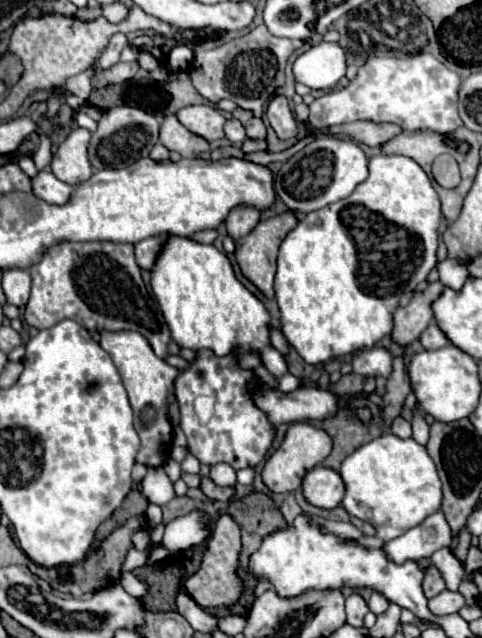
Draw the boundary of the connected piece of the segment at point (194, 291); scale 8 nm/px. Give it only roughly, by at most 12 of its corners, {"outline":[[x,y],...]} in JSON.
{"outline":[[168,235],[150,285],[172,339],[260,351],[270,313],[224,251]]}

